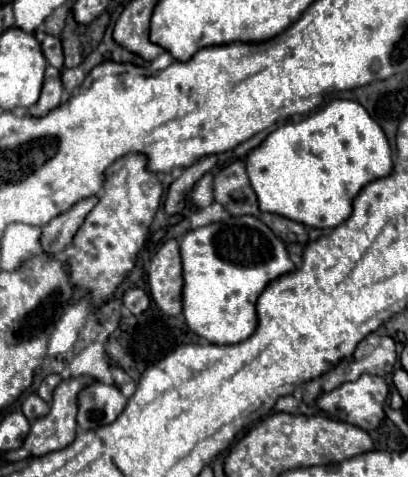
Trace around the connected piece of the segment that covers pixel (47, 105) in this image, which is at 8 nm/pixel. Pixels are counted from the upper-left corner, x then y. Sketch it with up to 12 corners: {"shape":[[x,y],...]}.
{"shape":[[59,78],[43,82],[41,96],[27,114],[45,116],[61,104]]}

